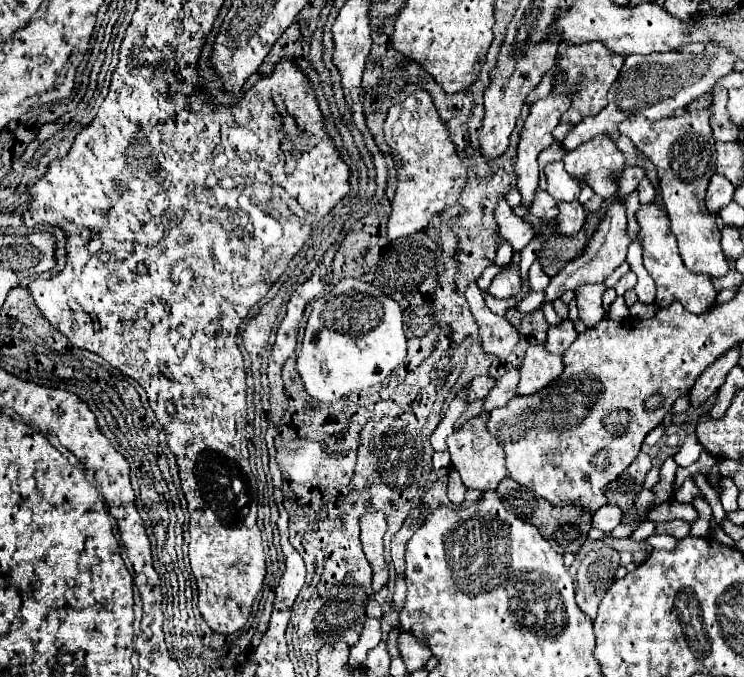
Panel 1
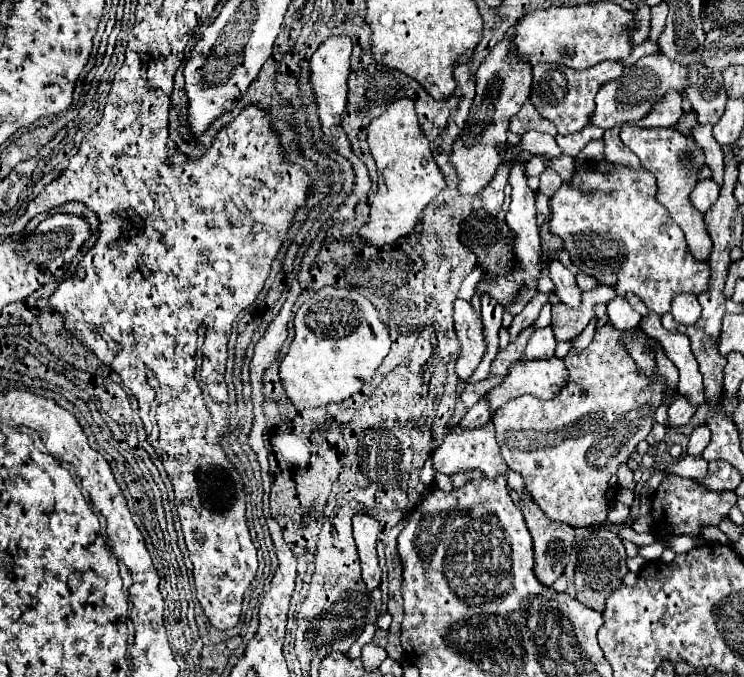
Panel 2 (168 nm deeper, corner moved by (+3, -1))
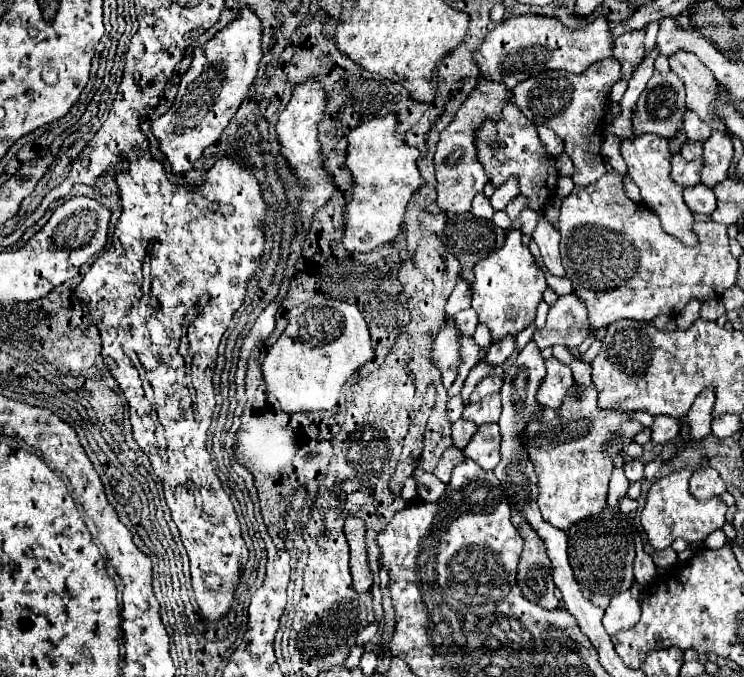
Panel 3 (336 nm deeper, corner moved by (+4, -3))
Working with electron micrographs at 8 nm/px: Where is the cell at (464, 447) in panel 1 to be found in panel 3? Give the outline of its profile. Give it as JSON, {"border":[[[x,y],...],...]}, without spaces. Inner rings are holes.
{"border":[[[480,424],[470,444],[462,450],[482,470],[494,470],[500,462],[500,428],[498,424]]]}

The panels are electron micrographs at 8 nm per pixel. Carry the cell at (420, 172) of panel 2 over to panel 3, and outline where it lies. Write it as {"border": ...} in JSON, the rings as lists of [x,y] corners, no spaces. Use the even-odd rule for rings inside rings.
{"border":[[[396,118],[370,120],[348,134],[346,168],[352,174],[352,194],[346,196],[342,244],[346,250],[370,252],[382,244],[392,242],[400,234],[406,204],[412,194],[424,184],[416,160],[420,152],[396,138]]]}

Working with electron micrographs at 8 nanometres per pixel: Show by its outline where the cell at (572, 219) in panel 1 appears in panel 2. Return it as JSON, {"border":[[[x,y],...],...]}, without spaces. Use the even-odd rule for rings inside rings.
{"border":[[[615,168],[609,174],[575,174],[573,184],[563,184],[553,196],[553,218],[549,232],[563,238],[565,250],[583,274],[591,274],[601,284],[613,286],[619,296],[625,296],[625,292],[637,294],[647,308],[659,316],[669,312],[669,304],[677,294],[689,292],[697,296],[709,288],[709,264],[701,264],[691,256],[681,228],[671,220],[667,208],[657,202],[657,182],[645,168]],[[579,188],[587,190],[589,196],[583,196]]]}

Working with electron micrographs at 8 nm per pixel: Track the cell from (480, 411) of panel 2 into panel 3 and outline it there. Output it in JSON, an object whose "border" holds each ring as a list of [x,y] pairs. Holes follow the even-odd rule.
{"border":[[[462,418],[456,420],[456,422],[452,424],[452,432],[450,432],[454,446],[462,450],[462,448],[470,442],[470,438],[472,438],[474,432],[476,432],[476,424],[466,422],[466,420],[462,420]]]}

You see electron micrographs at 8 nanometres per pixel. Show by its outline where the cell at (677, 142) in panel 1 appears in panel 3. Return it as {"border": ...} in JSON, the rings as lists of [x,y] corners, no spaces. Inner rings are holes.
{"border":[[[640,134],[634,140],[622,142],[622,156],[628,166],[630,178],[638,184],[640,194],[648,208],[656,212],[660,218],[664,230],[676,238],[680,238],[686,244],[696,244],[696,236],[692,232],[692,212],[682,200],[682,186],[674,184],[670,178],[670,152],[668,152],[668,140],[660,138],[658,134]]]}

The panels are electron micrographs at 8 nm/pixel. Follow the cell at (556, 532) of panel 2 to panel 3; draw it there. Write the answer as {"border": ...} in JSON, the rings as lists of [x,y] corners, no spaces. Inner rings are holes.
{"border":[[[520,524],[518,530],[524,538],[524,550],[518,564],[518,586],[530,602],[536,602],[546,610],[556,610],[560,602],[554,596],[552,564],[546,556],[544,542],[528,524]]]}

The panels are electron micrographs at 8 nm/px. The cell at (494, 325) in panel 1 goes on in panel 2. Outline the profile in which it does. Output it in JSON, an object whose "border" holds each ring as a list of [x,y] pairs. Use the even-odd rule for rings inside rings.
{"border":[[[461,298],[455,300],[453,320],[455,320],[457,338],[461,340],[461,356],[457,360],[455,370],[459,380],[467,380],[481,362],[483,354],[487,352],[487,342],[483,336],[483,320],[475,312],[471,302]]]}

